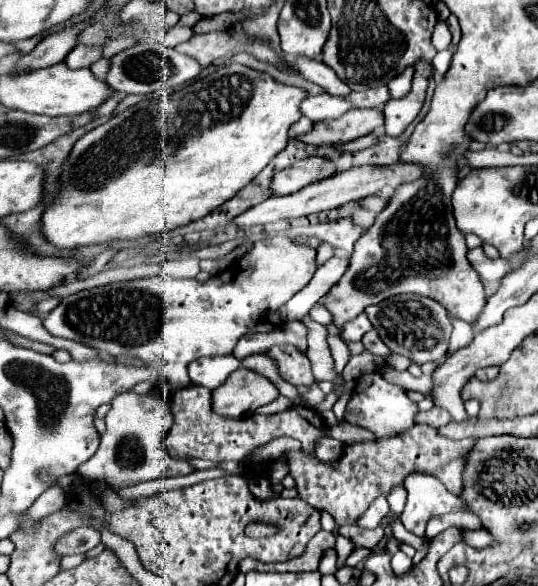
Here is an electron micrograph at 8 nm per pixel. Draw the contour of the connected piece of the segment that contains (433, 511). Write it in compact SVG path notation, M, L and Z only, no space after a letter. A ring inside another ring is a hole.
M410 473L404 479L404 487L408 491L406 509L400 515L402 525L414 533L424 535L426 523L434 515L446 515L456 511L470 511L462 497L448 493L448 489L434 475L428 473Z

